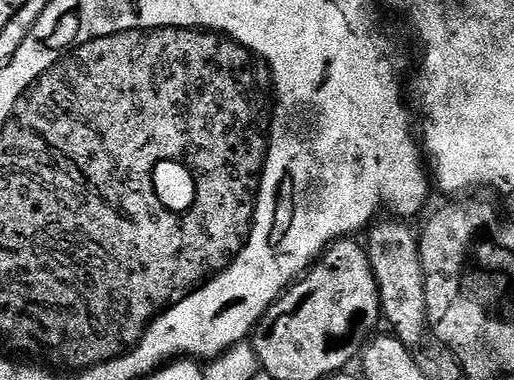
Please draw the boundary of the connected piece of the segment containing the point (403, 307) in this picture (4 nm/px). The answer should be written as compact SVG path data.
M394 217L389 218L383 223L375 222L369 228L370 236L364 239L364 246L366 255L370 258L372 273L376 277L376 285L382 302L382 315L385 322L386 319L390 322L389 330L406 347L417 349L425 339L428 339L418 235L412 228L402 224L405 222Z

